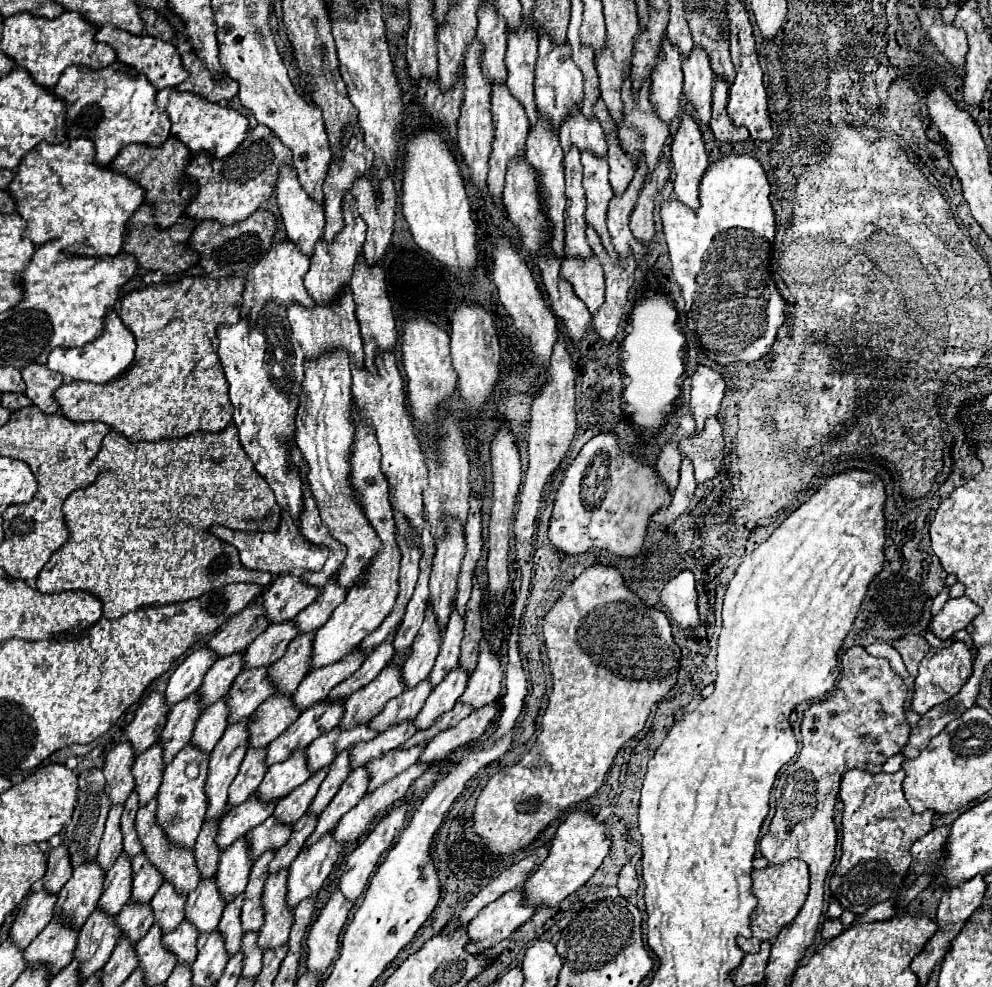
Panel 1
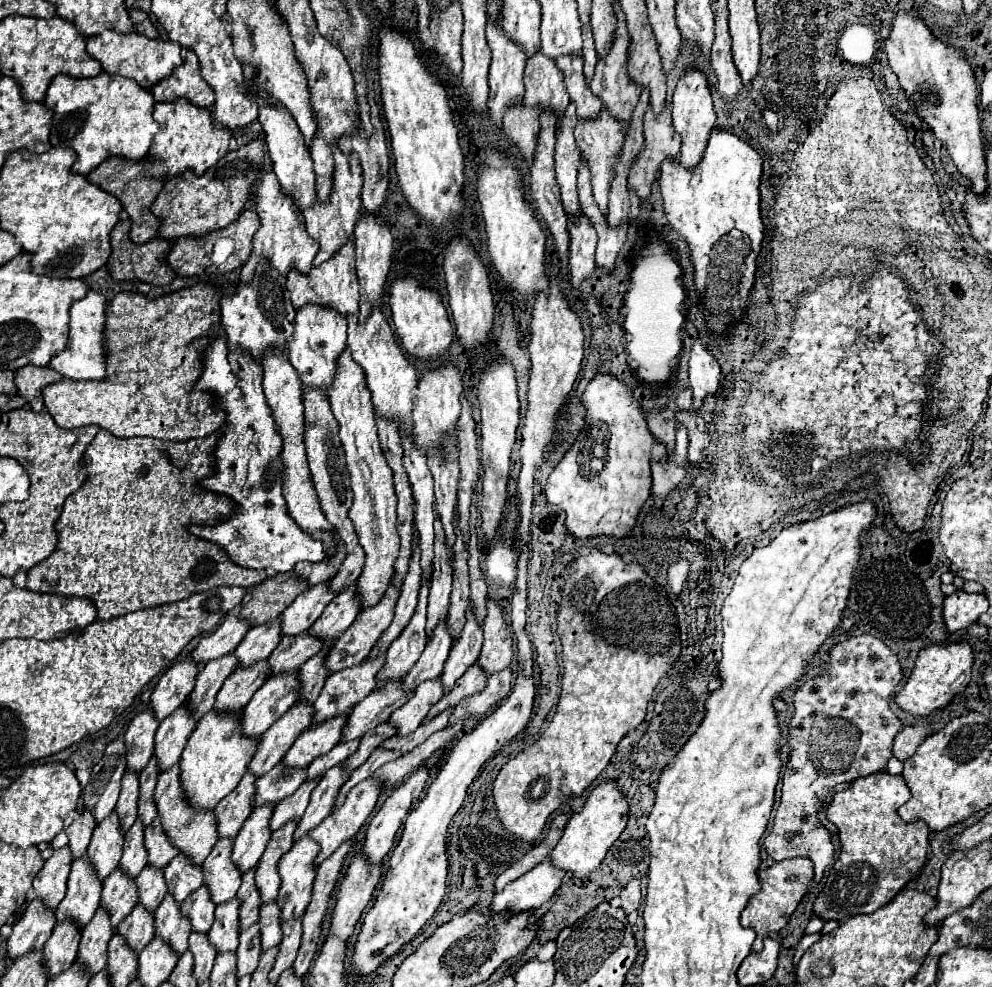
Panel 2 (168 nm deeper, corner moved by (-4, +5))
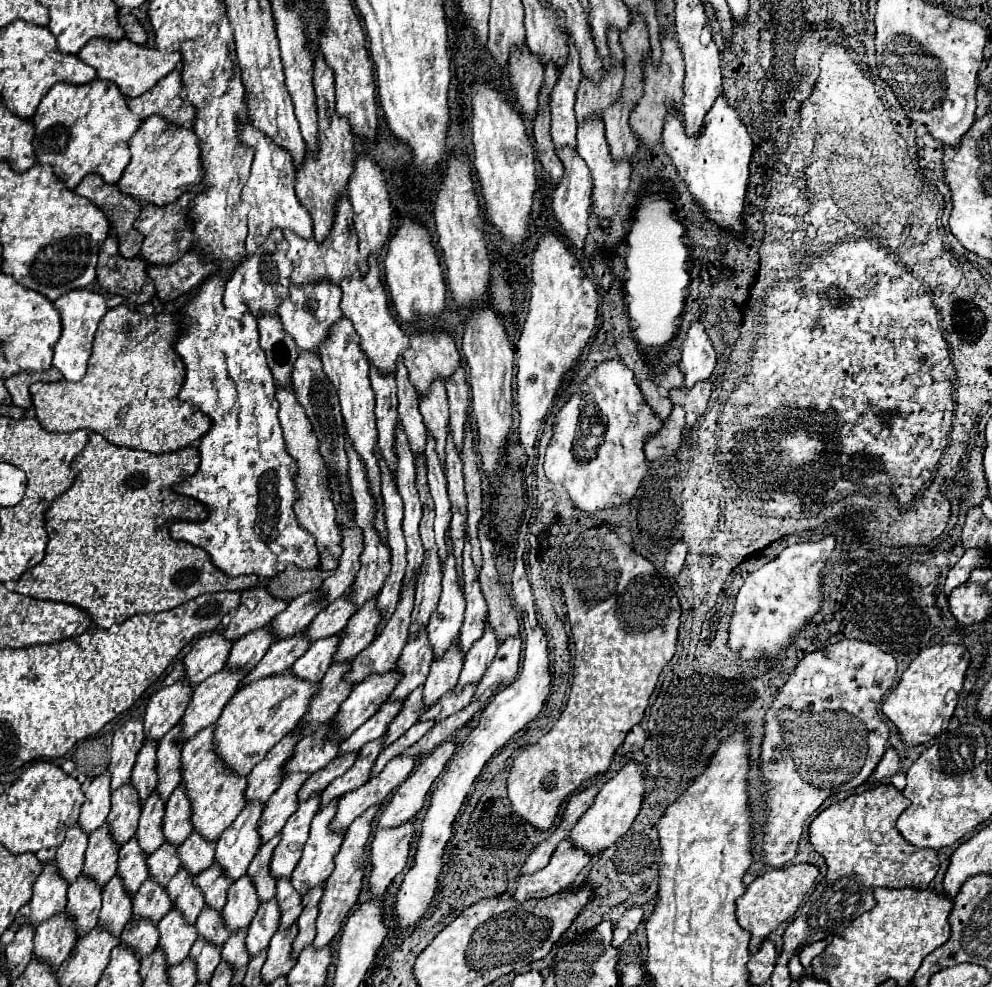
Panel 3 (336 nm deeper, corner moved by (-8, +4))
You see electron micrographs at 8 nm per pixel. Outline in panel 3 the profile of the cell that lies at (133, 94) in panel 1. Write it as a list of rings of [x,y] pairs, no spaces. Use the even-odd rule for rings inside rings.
[[[93,80],[83,86],[55,84],[37,106],[33,122],[37,128],[37,162],[51,164],[69,188],[75,188],[87,174],[101,174],[109,184],[117,184],[131,160],[129,140],[143,124],[143,120],[129,110],[127,96],[107,80]]]

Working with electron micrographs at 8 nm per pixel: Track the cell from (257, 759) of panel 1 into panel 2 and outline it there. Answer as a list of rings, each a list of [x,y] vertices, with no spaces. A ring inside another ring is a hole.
[[[311,703],[311,707],[293,705],[281,719],[277,719],[277,723],[273,723],[271,729],[263,733],[257,753],[249,763],[249,771],[255,775],[263,775],[271,767],[275,767],[275,763],[279,763],[287,753],[287,747],[295,743],[295,739],[311,727],[313,715],[315,707]]]

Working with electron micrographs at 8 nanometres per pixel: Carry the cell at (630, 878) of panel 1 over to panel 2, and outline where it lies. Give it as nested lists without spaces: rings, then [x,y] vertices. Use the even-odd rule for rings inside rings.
[[[631,881],[627,885],[627,889],[621,893],[621,907],[623,907],[625,915],[629,915],[631,911],[639,909],[639,903],[641,903],[641,887],[639,887],[639,881]]]

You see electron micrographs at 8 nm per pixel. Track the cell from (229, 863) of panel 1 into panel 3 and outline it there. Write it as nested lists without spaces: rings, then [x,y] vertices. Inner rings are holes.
[[[289,774],[277,788],[277,792],[267,800],[265,810],[259,820],[261,844],[269,842],[281,832],[287,818],[297,810],[297,790],[309,778],[309,774]]]

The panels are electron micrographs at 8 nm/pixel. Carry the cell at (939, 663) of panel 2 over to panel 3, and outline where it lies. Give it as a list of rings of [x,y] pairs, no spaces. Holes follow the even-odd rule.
[[[963,644],[929,646],[919,652],[919,656],[903,672],[901,682],[883,702],[883,714],[897,726],[907,746],[925,744],[943,730],[947,730],[947,724],[959,700],[959,692],[963,690],[969,662],[969,650]]]

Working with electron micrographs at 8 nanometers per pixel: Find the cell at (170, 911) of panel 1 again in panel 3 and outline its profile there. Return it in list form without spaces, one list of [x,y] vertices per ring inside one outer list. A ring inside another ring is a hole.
[[[191,834],[177,850],[181,868],[189,872],[191,878],[199,876],[203,870],[213,866],[213,854],[215,854],[215,844],[207,844],[203,836]]]

